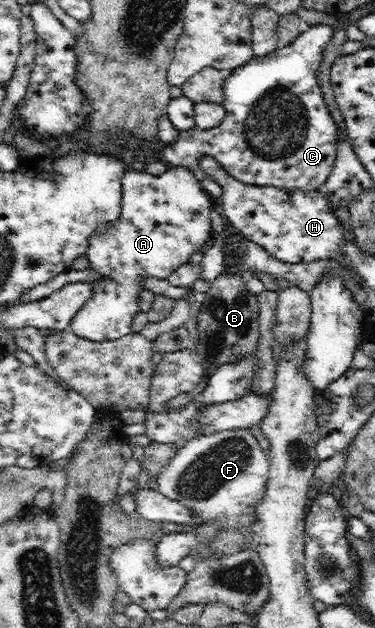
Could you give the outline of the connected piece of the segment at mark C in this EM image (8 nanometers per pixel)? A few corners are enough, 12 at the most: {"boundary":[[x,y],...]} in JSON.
{"boundary":[[333,26],[226,73],[217,127],[158,156],[211,156],[249,185],[319,190],[340,133],[318,71]]}

